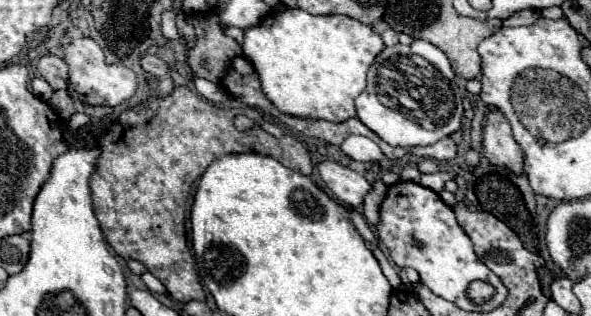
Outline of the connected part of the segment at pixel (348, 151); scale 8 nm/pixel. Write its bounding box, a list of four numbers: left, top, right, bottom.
[341,135,383,163]

